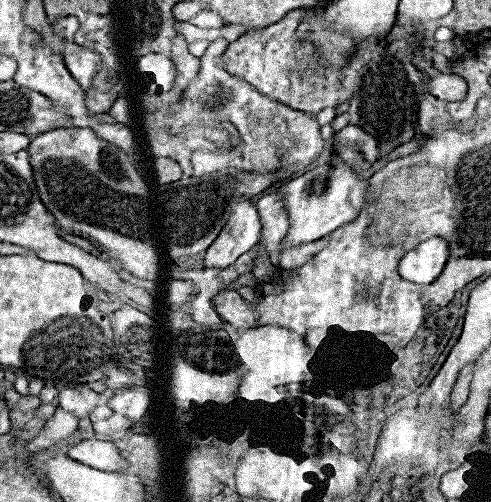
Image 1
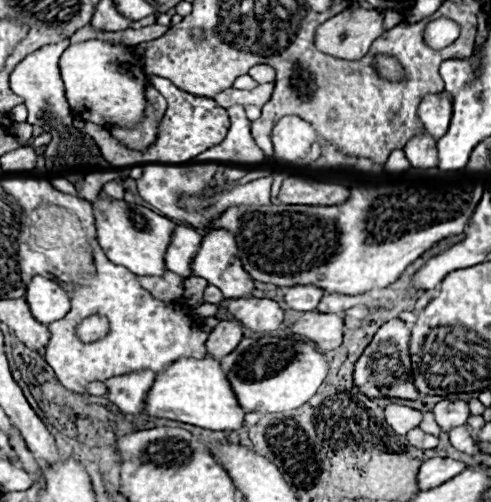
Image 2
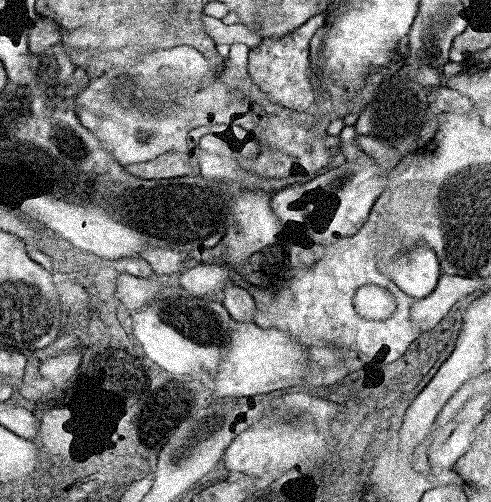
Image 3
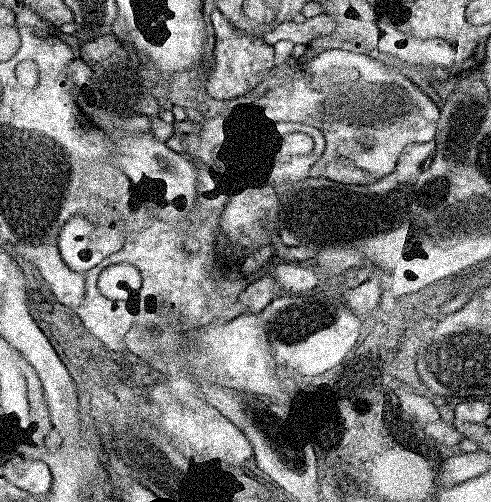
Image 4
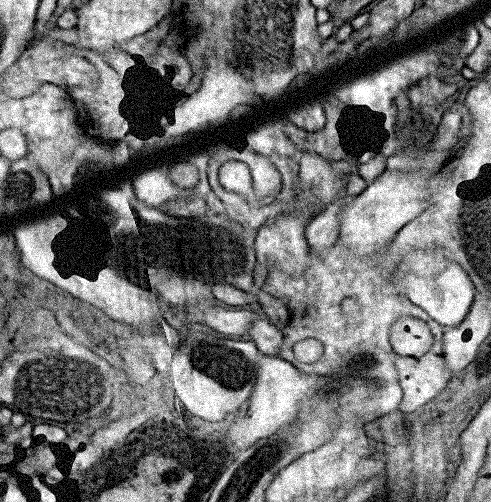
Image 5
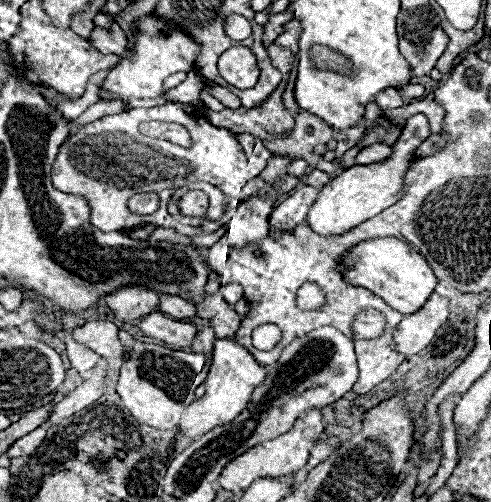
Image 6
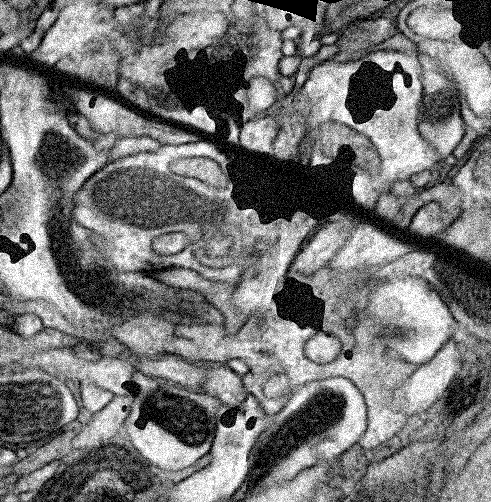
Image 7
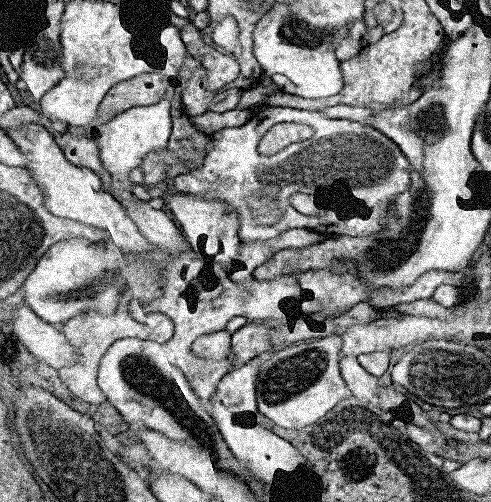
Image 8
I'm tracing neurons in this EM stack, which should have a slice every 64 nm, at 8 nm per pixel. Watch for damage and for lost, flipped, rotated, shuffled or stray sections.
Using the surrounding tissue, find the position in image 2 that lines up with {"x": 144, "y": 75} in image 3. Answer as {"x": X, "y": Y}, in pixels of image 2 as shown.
{"x": 331, "y": 153}

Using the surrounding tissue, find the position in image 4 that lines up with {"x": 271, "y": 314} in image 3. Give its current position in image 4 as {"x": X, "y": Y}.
{"x": 221, "y": 305}

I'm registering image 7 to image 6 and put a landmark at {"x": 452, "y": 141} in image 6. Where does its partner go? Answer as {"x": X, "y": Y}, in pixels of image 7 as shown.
{"x": 460, "y": 238}

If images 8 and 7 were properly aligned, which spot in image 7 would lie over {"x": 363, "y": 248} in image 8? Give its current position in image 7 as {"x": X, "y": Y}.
{"x": 114, "y": 282}

